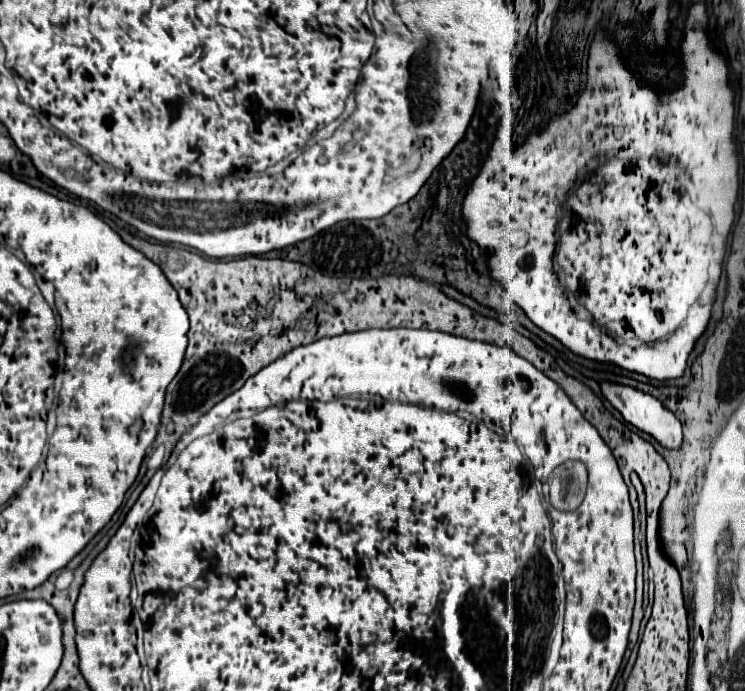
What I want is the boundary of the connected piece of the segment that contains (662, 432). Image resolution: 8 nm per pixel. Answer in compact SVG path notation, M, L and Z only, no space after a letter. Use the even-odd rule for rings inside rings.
M601 381L601 391L627 423L653 435L663 447L677 449L681 445L681 423L655 397L629 385L609 381Z

